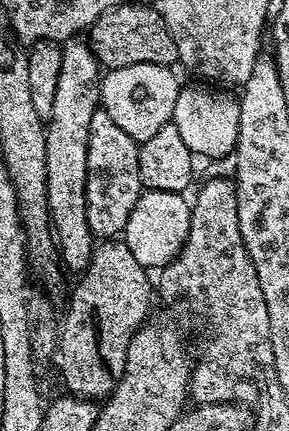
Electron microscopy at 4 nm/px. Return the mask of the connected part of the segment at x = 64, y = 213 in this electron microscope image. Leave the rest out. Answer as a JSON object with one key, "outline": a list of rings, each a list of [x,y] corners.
{"outline":[[[70,38],[62,48],[60,82],[52,102],[52,118],[46,124],[46,169],[50,223],[61,263],[75,274],[86,271],[96,247],[96,237],[88,226],[86,175],[88,174],[88,126],[100,107],[100,65],[89,43]]]}

